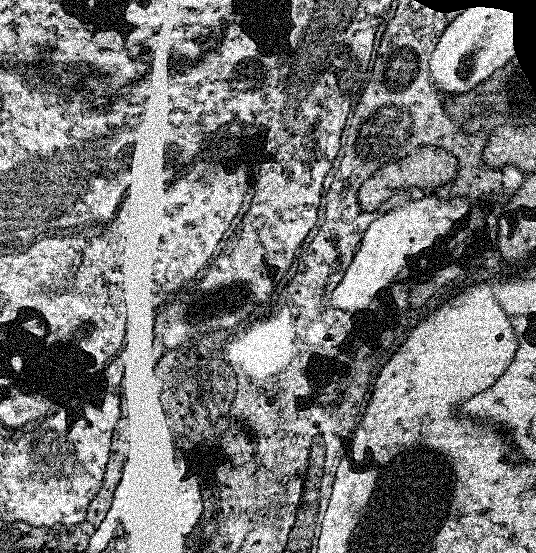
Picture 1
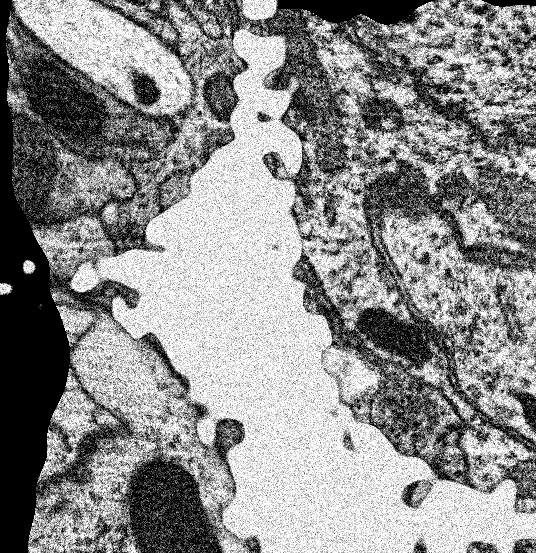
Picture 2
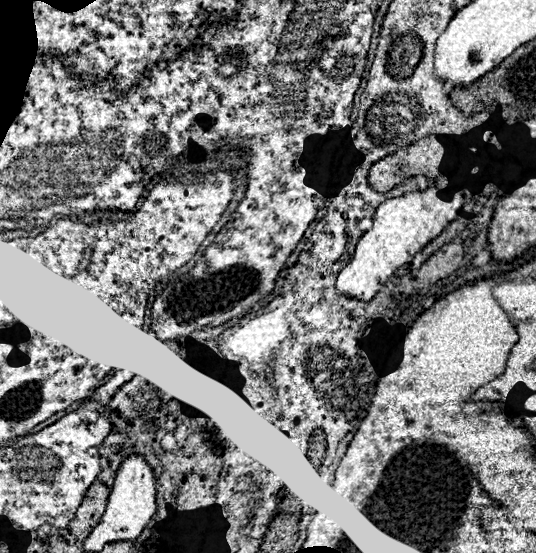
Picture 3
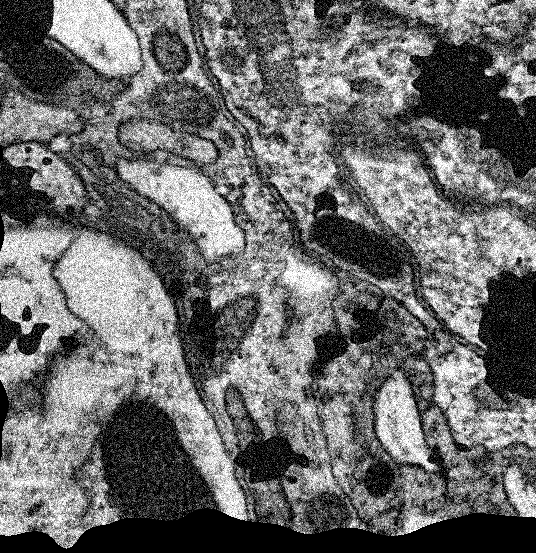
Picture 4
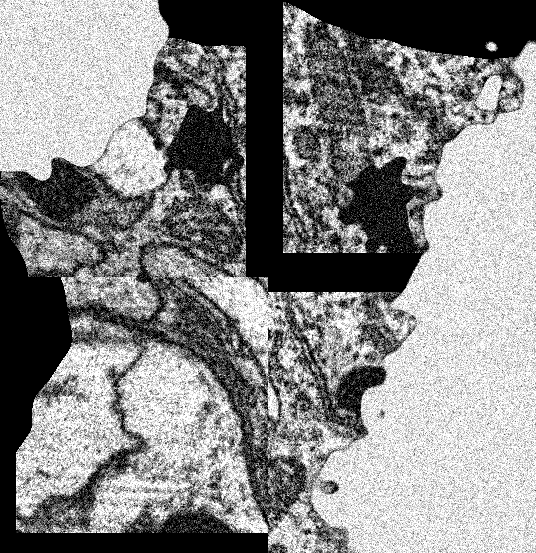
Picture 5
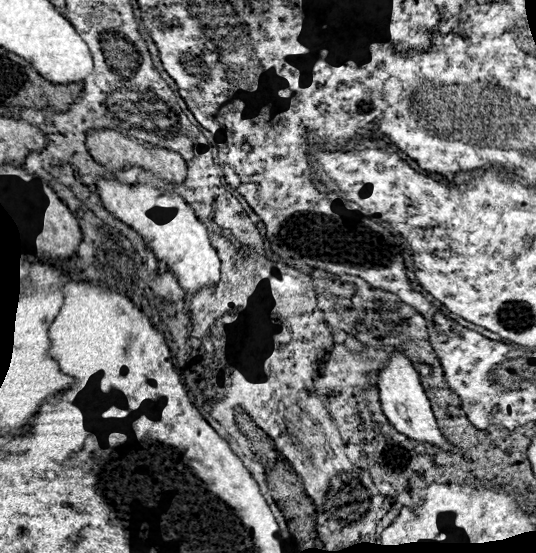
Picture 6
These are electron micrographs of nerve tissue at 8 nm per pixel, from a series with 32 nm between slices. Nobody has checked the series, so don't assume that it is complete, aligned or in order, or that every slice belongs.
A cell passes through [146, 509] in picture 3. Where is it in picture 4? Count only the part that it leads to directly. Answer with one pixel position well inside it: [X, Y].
[397, 424]

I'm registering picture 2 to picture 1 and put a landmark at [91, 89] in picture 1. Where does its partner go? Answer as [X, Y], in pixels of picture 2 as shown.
[502, 132]

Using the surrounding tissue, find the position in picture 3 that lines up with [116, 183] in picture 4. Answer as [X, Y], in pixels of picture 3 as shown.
[460, 224]

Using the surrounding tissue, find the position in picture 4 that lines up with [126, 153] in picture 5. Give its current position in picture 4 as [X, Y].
[105, 40]

